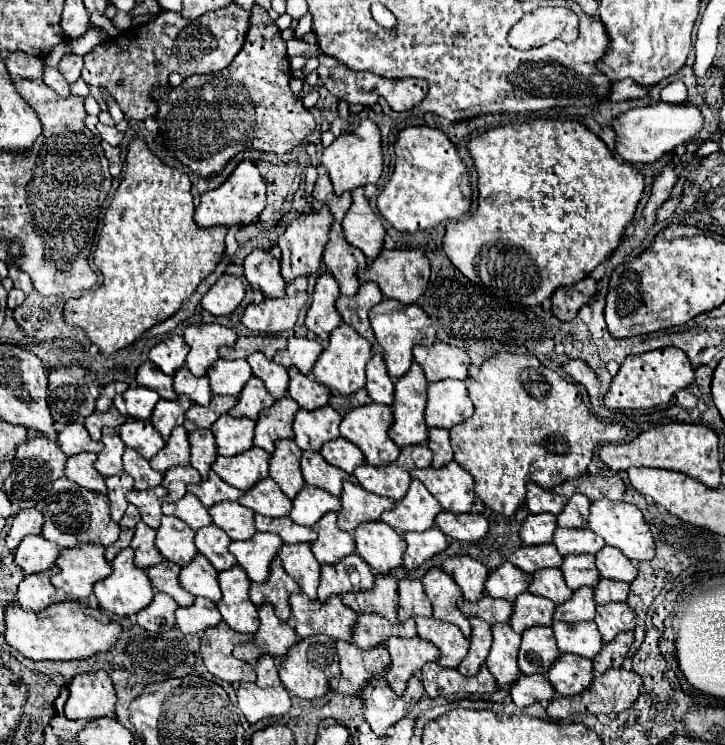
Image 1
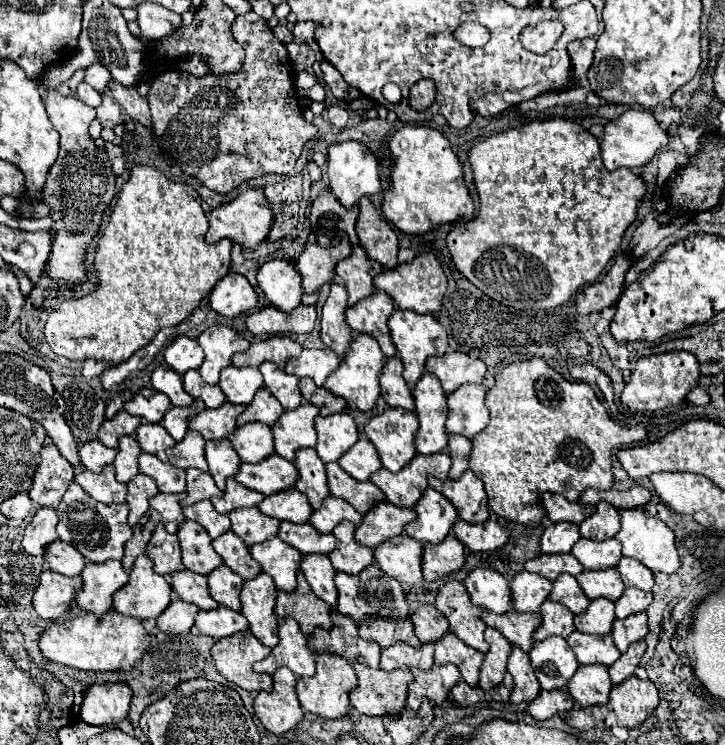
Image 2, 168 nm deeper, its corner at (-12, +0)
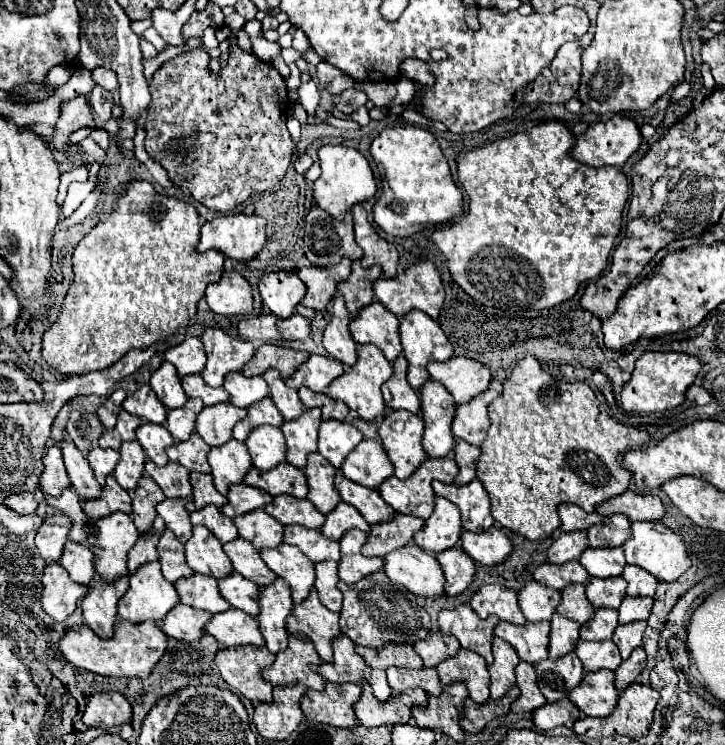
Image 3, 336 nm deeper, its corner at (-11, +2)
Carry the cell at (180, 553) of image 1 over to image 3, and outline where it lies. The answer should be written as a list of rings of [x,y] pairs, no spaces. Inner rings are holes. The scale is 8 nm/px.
[[[203,525],[193,527],[193,535],[185,545],[187,565],[201,575],[211,575],[221,579],[233,571],[229,557],[223,553],[219,539]]]

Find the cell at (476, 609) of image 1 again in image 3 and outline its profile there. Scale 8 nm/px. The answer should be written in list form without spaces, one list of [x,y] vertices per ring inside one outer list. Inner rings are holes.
[[[499,621],[495,627],[495,635],[511,643],[523,661],[537,663],[541,659],[547,659],[549,621],[523,623],[523,625]]]

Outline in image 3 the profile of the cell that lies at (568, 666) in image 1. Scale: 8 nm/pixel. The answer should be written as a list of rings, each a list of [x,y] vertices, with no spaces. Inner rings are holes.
[[[585,671],[581,683],[571,691],[569,701],[589,717],[605,717],[613,711],[617,695],[611,671]]]

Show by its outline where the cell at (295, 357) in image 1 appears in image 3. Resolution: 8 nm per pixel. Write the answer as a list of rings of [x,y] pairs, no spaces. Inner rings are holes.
[[[309,355],[309,359],[291,375],[287,377],[287,385],[293,389],[299,389],[301,385],[307,385],[309,389],[323,393],[333,379],[337,379],[343,373],[343,363],[329,355]]]

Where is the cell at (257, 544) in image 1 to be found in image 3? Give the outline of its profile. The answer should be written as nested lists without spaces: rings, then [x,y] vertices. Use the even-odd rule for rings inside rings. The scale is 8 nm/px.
[[[281,543],[279,547],[273,549],[261,549],[259,551],[267,567],[281,579],[285,579],[291,587],[291,597],[295,603],[301,603],[307,595],[309,589],[315,583],[315,565],[311,559],[307,559],[301,551],[295,547]]]

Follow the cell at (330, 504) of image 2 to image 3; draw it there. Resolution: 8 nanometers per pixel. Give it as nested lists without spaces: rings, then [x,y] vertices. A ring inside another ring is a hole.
[[[339,503],[331,513],[325,515],[325,523],[321,527],[321,533],[327,537],[327,539],[335,539],[339,541],[343,537],[343,533],[347,529],[361,529],[361,531],[369,531],[369,523],[361,517],[361,513],[349,505],[349,503]]]

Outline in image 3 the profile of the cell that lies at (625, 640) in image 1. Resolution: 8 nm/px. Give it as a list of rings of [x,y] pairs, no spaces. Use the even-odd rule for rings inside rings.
[[[637,647],[631,653],[631,657],[617,667],[617,671],[615,671],[615,687],[619,691],[623,691],[627,685],[635,683],[639,673],[643,671],[643,667],[645,667],[645,649]]]

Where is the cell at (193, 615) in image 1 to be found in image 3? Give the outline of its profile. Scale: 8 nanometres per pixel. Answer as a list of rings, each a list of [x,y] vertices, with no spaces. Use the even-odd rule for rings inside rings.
[[[227,609],[211,615],[205,625],[205,633],[213,635],[223,647],[263,645],[263,637],[259,635],[259,625],[255,619],[239,609]]]

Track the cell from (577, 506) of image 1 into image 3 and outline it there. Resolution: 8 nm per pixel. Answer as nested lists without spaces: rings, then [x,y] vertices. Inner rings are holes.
[[[611,515],[609,523],[597,523],[587,529],[589,547],[617,547],[629,535],[629,519],[625,515]]]

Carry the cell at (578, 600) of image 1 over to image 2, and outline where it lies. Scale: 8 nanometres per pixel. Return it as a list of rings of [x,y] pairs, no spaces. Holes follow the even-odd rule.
[[[596,599],[590,603],[590,607],[574,617],[576,629],[588,635],[606,635],[612,631],[614,615],[614,603],[608,599]]]

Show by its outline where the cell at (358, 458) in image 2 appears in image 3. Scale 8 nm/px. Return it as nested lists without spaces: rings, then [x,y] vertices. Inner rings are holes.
[[[363,439],[359,447],[355,447],[351,455],[347,455],[341,471],[347,479],[371,489],[377,489],[383,479],[393,475],[391,461],[383,445],[375,439]]]

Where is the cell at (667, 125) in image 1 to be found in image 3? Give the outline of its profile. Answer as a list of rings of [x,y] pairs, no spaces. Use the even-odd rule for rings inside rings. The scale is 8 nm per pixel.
[[[613,115],[613,119],[603,119],[593,123],[587,133],[579,135],[573,147],[573,157],[585,165],[601,167],[601,165],[613,165],[613,167],[623,167],[625,161],[639,149],[643,137],[639,131],[639,125],[631,117],[621,117]]]

